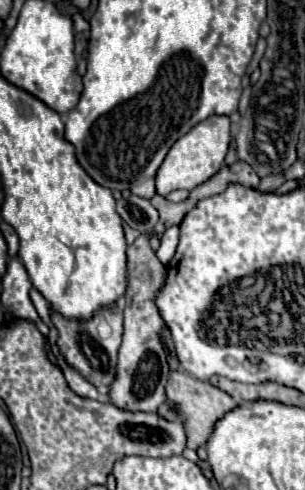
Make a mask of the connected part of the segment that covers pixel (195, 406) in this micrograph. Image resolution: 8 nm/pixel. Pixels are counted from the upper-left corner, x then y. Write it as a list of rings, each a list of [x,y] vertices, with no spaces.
[[[171,371],[167,385],[165,385],[165,395],[171,407],[175,407],[183,415],[183,427],[187,435],[187,447],[197,449],[205,445],[205,439],[209,437],[209,431],[213,429],[213,423],[229,411],[229,407],[235,407],[237,403],[221,389],[213,387],[209,381],[201,383],[199,379],[193,379],[191,375],[185,375],[185,371]]]

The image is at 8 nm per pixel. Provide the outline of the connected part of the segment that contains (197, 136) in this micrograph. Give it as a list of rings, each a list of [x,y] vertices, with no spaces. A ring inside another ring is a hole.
[[[213,115],[213,117],[197,123],[189,133],[185,133],[181,139],[177,139],[173,143],[173,147],[169,149],[161,167],[157,169],[157,175],[155,175],[157,193],[167,195],[175,189],[193,189],[193,187],[205,183],[223,165],[227,149],[229,149],[229,117]]]

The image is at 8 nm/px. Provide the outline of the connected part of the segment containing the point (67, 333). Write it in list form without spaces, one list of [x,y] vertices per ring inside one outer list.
[[[117,303],[113,307],[103,307],[89,321],[67,319],[57,311],[51,311],[51,321],[53,327],[57,329],[57,347],[65,363],[77,369],[91,385],[95,385],[99,395],[105,397],[117,367],[117,347],[121,345],[121,327],[123,327],[121,307]]]

